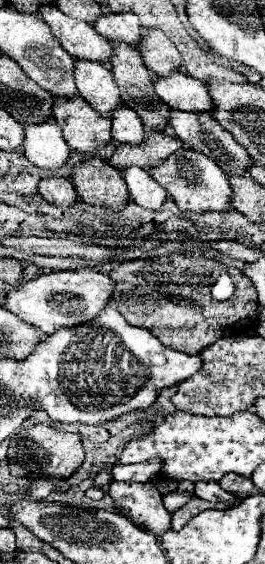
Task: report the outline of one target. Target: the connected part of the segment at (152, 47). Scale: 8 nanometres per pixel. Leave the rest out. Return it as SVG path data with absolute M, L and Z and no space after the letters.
M148 29L144 33L144 43L138 47L146 67L154 71L158 77L168 77L182 67L182 59L174 43L156 29Z

